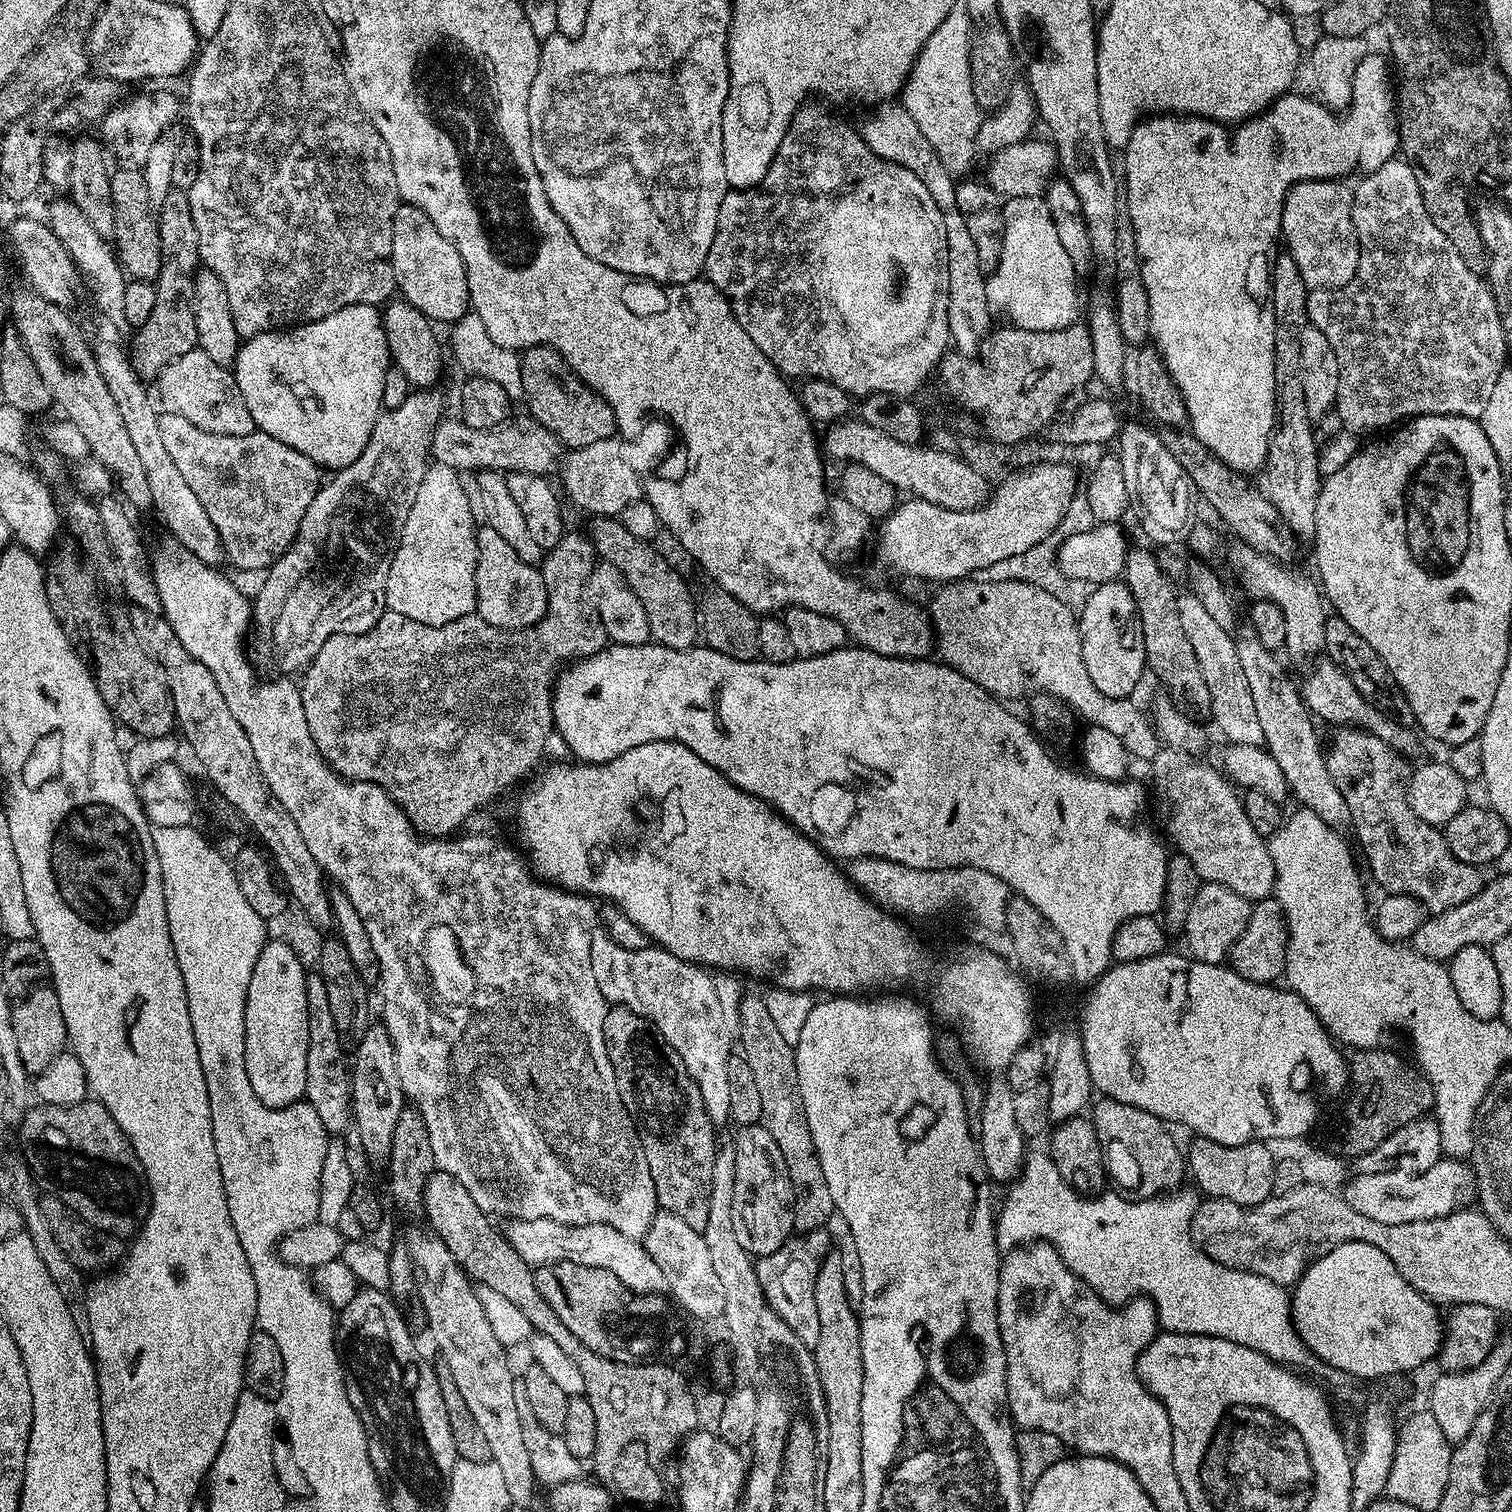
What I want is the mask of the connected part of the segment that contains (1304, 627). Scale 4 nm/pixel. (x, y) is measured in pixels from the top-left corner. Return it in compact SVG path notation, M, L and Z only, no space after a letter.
M1248 545L1238 547L1230 558L1233 570L1240 578L1243 590L1253 601L1264 600L1274 603L1285 615L1285 651L1296 658L1304 658L1323 649L1325 642L1325 622L1328 608L1319 585L1312 579L1300 578L1292 574L1283 563L1256 551Z

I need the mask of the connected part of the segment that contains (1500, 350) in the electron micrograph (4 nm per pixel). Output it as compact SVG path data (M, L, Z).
M1393 158L1387 160L1382 166L1378 166L1374 171L1367 173L1363 177L1364 181L1360 185L1355 185L1352 194L1352 221L1354 222L1354 230L1356 237L1360 243L1360 261L1358 262L1358 270L1356 277L1346 286L1341 288L1314 288L1308 294L1308 322L1311 327L1322 330L1322 334L1326 334L1326 339L1330 342L1330 346L1334 346L1334 354L1338 354L1338 394L1336 395L1335 415L1339 416L1342 428L1350 431L1359 438L1364 438L1367 432L1380 432L1383 428L1391 429L1393 426L1399 425L1401 422L1407 422L1417 416L1470 416L1478 418L1486 410L1486 405L1490 399L1490 394L1494 391L1494 385L1498 383L1498 374L1502 374L1502 370L1506 366L1509 359L1507 352L1507 342L1503 334L1503 326L1500 321L1498 306L1495 304L1495 298L1492 296L1492 290L1480 276L1475 272L1473 265L1469 261L1463 260L1458 254L1458 250L1454 250L1454 246L1450 242L1450 238L1446 238L1446 234L1442 234L1442 230L1438 230L1438 226L1434 226L1434 222L1430 218L1430 214L1424 205L1422 198L1422 190L1418 190L1418 178L1414 178L1414 170L1411 163L1403 158Z

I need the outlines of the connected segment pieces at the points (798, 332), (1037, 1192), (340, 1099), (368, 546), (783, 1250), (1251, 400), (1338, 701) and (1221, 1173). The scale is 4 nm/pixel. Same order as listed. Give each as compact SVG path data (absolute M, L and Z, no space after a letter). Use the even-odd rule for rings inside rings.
M816 102L805 103L796 111L795 118L792 119L792 126L788 129L786 138L782 138L782 146L778 146L778 154L774 158L774 162L768 167L766 178L762 178L762 182L754 188L746 188L743 190L729 190L724 196L722 206L718 210L718 222L716 223L716 233L714 234L714 242L710 242L710 254L704 263L704 272L706 279L713 288L717 288L722 295L727 296L732 303L732 313L738 318L738 322L742 326L742 330L746 330L746 334L750 334L750 338L754 338L754 346L758 346L758 350L762 350L762 354L766 354L766 358L770 358L772 365L778 369L785 377L800 376L799 378L807 378L809 380L825 380L834 386L838 386L843 392L847 392L853 398L863 398L865 396L877 396L883 392L890 392L894 396L911 397L911 392L916 392L928 380L928 371L935 369L940 361L944 359L950 348L950 337L948 334L948 251L946 250L946 222L942 218L942 210L938 206L938 202L934 202L934 198L930 198L930 190L926 190L926 186L922 186L922 182L914 174L910 174L910 170L906 170L902 166L898 166L889 160L878 158L878 154L874 154L874 150L870 150L870 146L866 146L863 135L859 131L856 132L848 124L842 124L835 120L830 113L818 105L812 104ZM936 308L936 336L932 336L928 340L928 327L932 324L932 311Z
M1047 1151L1036 1152L1033 1156L1031 1153L1027 1157L1020 1175L1007 1185L1004 1205L1001 1208L999 1205L994 1216L997 1248L1011 1250L1033 1242L1053 1244L1070 1271L1089 1284L1106 1303L1119 1306L1141 1294L1147 1296L1156 1306L1156 1319L1163 1331L1226 1338L1238 1342L1238 1346L1250 1346L1250 1350L1258 1350L1278 1364L1296 1370L1304 1367L1305 1373L1321 1371L1320 1360L1304 1345L1292 1325L1289 1289L1270 1282L1270 1278L1214 1262L1194 1242L1192 1219L1201 1201L1195 1191L1176 1190L1150 1200L1137 1200L1108 1190L1085 1198L1075 1188L1061 1183L1060 1200L1040 1200L1048 1188L1048 1179L1056 1175L1056 1164Z
M318 974L309 975L306 982L306 1006L310 1018L310 1034L308 1035L308 1049L306 1050L306 1103L318 1110L318 1118L322 1118L322 1126L330 1134L344 1134L349 1131L350 1109L352 1107L352 1077L350 1064L344 1061L344 1048L338 1026L334 1026L334 1014L330 1014L330 998L326 998L326 986L323 978Z
M412 390L408 393L408 397L402 406L397 409L381 411L380 417L376 419L374 430L370 434L370 442L366 442L366 450L362 450L362 454L350 466L339 469L335 473L333 480L325 479L321 483L320 488L316 491L314 502L310 502L310 506L306 510L306 514L302 518L302 522L298 526L298 534L294 538L291 546L276 559L275 564L267 569L264 585L260 588L256 600L252 604L252 621L254 625L254 636L256 632L256 640L260 643L260 652L264 656L273 656L276 664L281 668L281 673L292 674L295 668L304 670L312 663L312 659L318 654L318 650L325 648L324 643L331 636L338 634L346 634L348 637L360 636L364 632L369 632L372 627L380 621L381 614L386 610L384 599L386 598L386 582L390 578L390 566L392 559L396 553L396 547L400 541L402 534L402 526L406 526L406 518L410 514L410 506L414 506L416 495L418 494L418 486L422 486L422 478L426 474L430 463L429 448L431 446L432 432L439 426L444 412L444 400L439 396L436 390Z
M822 1227L812 1232L793 1234L783 1246L774 1250L774 1254L755 1261L758 1282L768 1305L810 1350L818 1346L818 1306L814 1303L814 1282L818 1278L820 1261L828 1257L834 1244L833 1237L828 1237L828 1231L827 1227Z
M1152 114L1147 118L1139 121L1136 129L1130 134L1130 138L1123 145L1124 148L1124 172L1122 168L1122 192L1126 197L1126 216L1132 219L1132 236L1136 239L1136 252L1140 255L1140 269L1138 275L1141 282L1146 286L1146 294L1150 298L1150 330L1152 331L1151 339L1154 341L1154 347L1160 353L1161 358L1166 362L1166 370L1170 370L1170 374L1174 378L1174 382L1178 386L1178 390L1182 394L1182 398L1186 402L1186 410L1188 411L1188 422L1190 430L1196 435L1201 442L1204 443L1216 457L1226 466L1230 466L1232 471L1241 474L1253 474L1265 467L1268 458L1268 447L1272 441L1272 431L1276 428L1276 383L1274 382L1274 302L1272 301L1272 270L1270 267L1270 258L1277 255L1276 240L1281 239L1282 233L1280 223L1282 222L1282 210L1284 209L1284 200L1288 197L1288 191L1291 186L1288 180L1294 181L1294 174L1284 166L1284 162L1278 158L1277 152L1272 146L1272 140L1264 140L1264 132L1256 132L1256 124L1252 119L1243 121L1231 130L1225 125L1213 123L1210 120L1203 120L1200 116L1174 116L1171 114Z
M1327 658L1320 659L1309 670L1304 682L1302 680L1305 706L1312 716L1317 721L1325 720L1328 724L1336 724L1332 726L1359 728L1374 738L1380 738L1382 742L1386 742L1386 746L1398 750L1404 757L1412 758L1420 748L1421 737L1411 727L1401 724L1399 719L1389 716L1387 712L1381 712L1373 701L1358 690L1358 686L1354 686L1354 682L1350 682L1348 675L1336 663Z
M1196 1138L1193 1141L1193 1144L1186 1148L1186 1168L1191 1179L1192 1176L1196 1179L1195 1187L1205 1197L1229 1200L1235 1204L1247 1206L1261 1204L1273 1195L1276 1162L1272 1160L1263 1142L1222 1146L1218 1142L1203 1138Z

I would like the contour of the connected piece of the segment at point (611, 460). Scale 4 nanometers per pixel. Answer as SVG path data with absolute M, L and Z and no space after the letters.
M595 442L590 446L571 449L567 455L558 464L560 480L564 483L563 495L568 495L582 511L592 512L593 517L616 518L622 510L626 510L626 506L630 506L630 502L641 499L642 476L632 476L632 468L628 468L628 460L620 460L616 444Z

